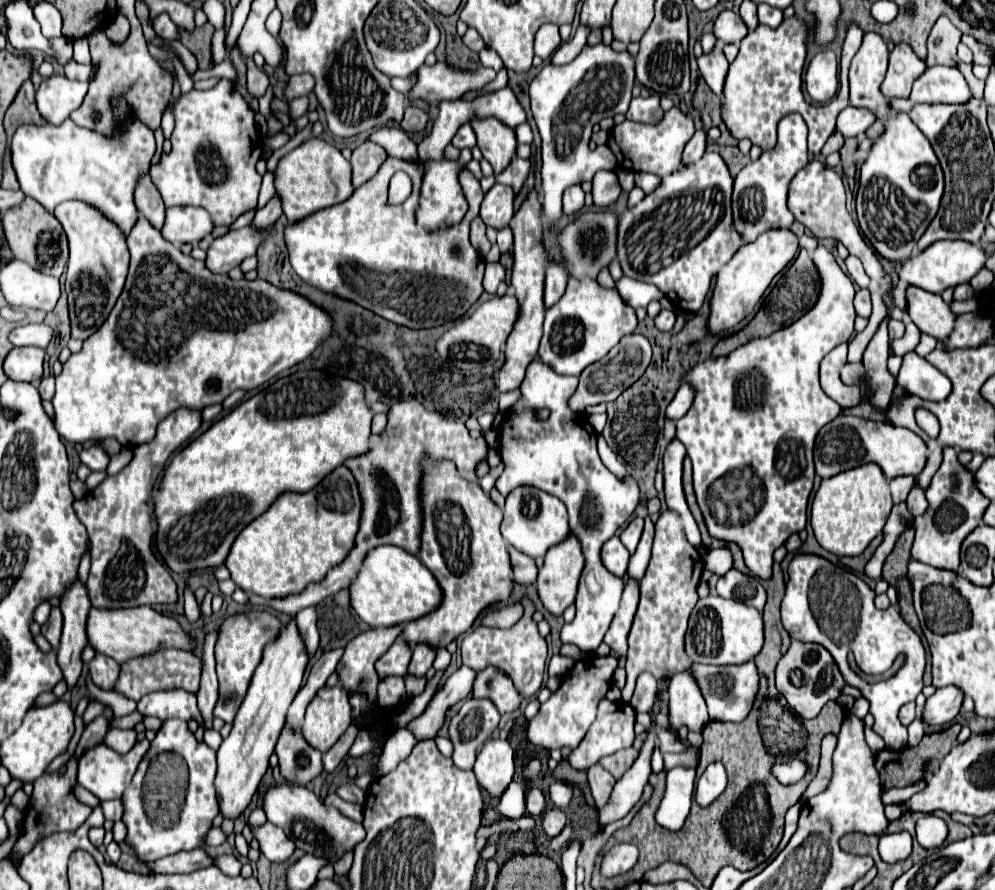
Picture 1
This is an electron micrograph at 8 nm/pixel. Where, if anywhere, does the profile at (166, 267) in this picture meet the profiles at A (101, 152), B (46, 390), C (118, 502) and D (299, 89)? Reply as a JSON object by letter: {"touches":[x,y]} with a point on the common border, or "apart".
{"A":{"touches":[133,224]},"B":{"touches":[54,389]},"C":{"touches":[163,419]},"D":"apart"}

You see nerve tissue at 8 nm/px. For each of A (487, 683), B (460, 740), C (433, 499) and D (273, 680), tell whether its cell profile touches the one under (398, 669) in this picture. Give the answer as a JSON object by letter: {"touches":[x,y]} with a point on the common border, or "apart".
{"A":"apart","B":"apart","C":{"touches":[406,641]},"D":"apart"}

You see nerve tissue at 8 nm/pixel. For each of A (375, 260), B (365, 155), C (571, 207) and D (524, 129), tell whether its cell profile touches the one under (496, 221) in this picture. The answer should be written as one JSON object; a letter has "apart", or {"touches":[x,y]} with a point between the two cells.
{"A":{"touches":[480,204]},"B":"apart","C":"apart","D":"apart"}

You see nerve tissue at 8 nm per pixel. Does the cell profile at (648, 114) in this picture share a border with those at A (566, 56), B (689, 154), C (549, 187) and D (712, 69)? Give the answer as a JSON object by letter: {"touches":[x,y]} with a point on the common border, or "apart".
{"A":"apart","B":"apart","C":{"touches":[628,106]},"D":"apart"}

